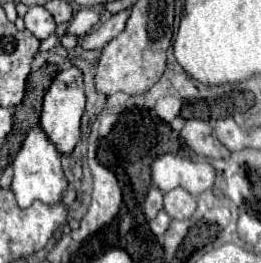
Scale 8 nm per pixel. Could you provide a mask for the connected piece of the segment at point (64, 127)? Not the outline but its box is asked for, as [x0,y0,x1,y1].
[39,67,85,155]

